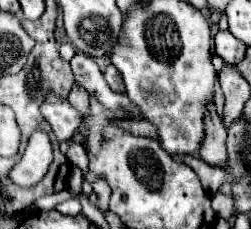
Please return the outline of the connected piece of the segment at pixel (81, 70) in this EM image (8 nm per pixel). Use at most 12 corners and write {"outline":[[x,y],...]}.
{"outline":[[75,54],[71,70],[75,84],[95,94],[107,108],[139,112],[125,94],[107,88],[105,78],[87,54]]}

